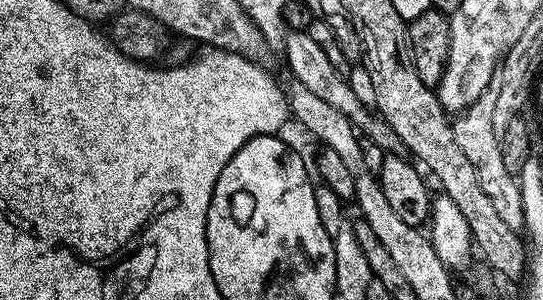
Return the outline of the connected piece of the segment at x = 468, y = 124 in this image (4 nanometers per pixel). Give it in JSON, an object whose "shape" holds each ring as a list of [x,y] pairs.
{"shape":[[[488,89],[472,107],[467,108],[454,120],[453,126],[457,146],[461,149],[461,153],[465,153],[465,157],[471,162],[473,169],[477,169],[477,177],[481,177],[481,189],[485,189],[485,193],[489,196],[489,201],[493,201],[497,213],[501,213],[501,221],[505,221],[505,225],[519,229],[524,226],[523,198],[519,180],[505,167],[505,157],[501,155],[501,141],[493,133],[493,109],[496,105],[495,92]]]}

